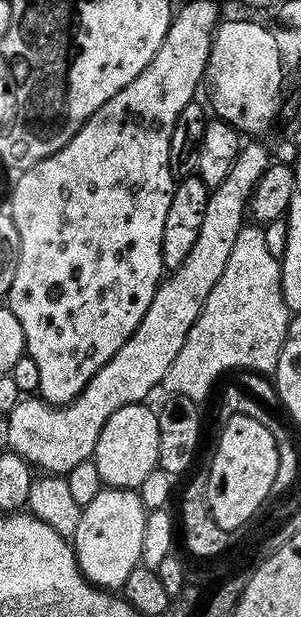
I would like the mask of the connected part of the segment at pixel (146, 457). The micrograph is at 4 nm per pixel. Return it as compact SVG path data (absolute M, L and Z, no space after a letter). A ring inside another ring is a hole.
M135 403L126 409L118 409L118 413L106 421L94 456L103 486L118 491L139 491L146 477L159 468L159 440L160 416L153 408L151 411L148 405Z

